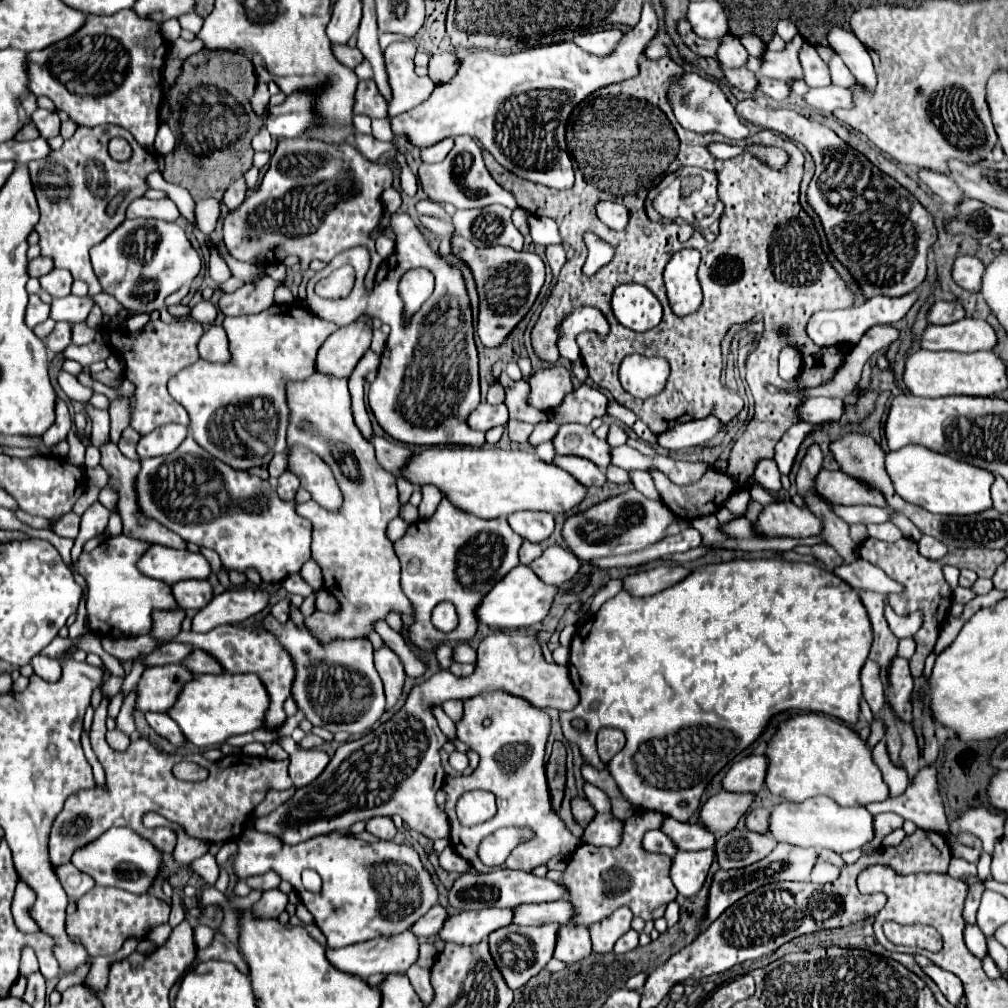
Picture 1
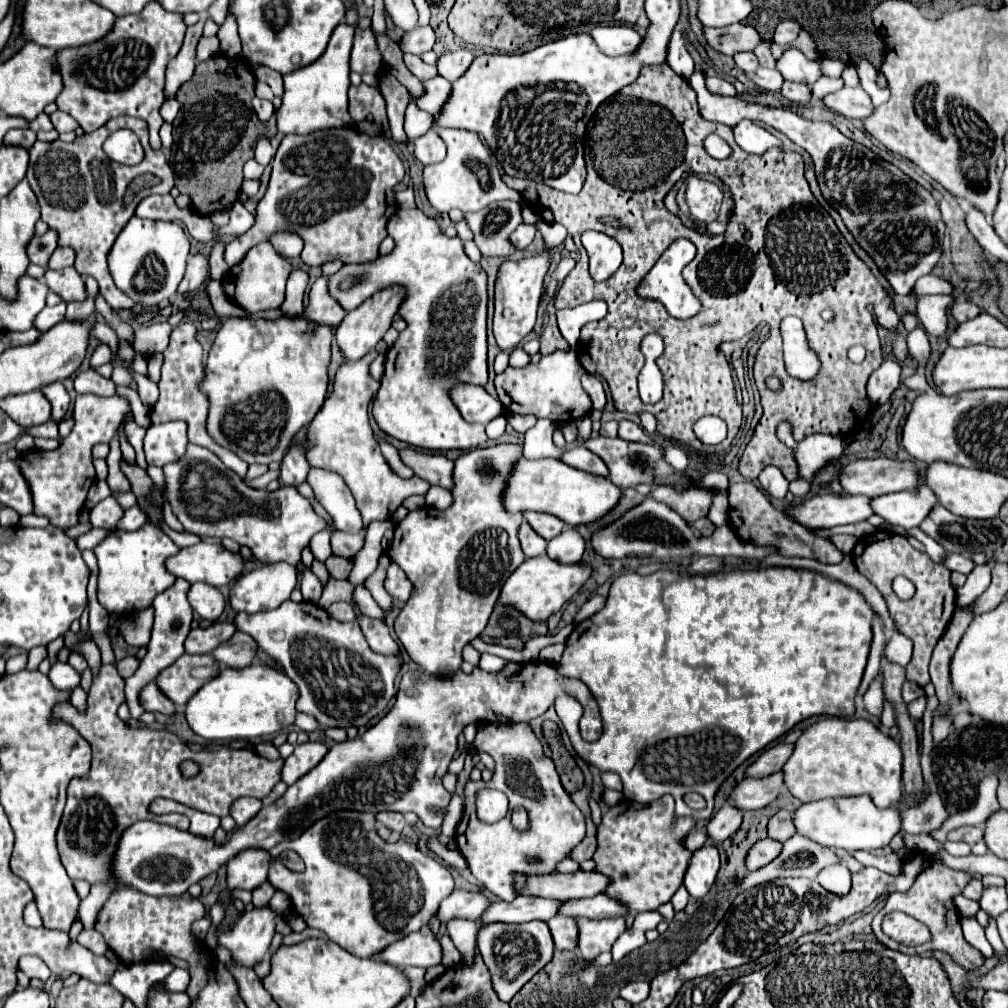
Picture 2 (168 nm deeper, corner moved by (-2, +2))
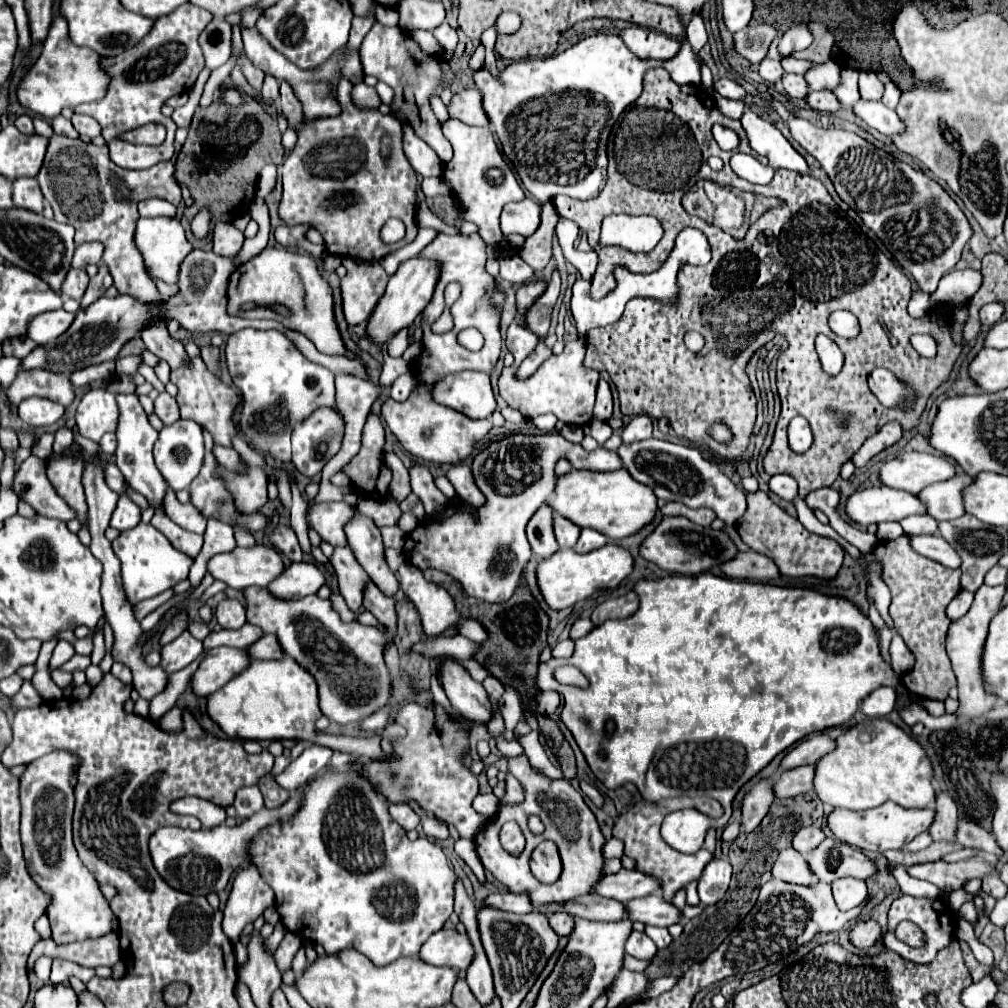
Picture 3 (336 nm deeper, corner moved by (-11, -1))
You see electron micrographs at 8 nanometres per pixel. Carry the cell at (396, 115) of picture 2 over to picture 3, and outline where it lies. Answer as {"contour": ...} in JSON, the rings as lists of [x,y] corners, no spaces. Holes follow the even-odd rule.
{"contour":[[[403,123],[403,151],[413,165],[413,169],[421,177],[439,177],[443,161],[437,157],[437,153],[415,135],[413,127],[409,123]]]}

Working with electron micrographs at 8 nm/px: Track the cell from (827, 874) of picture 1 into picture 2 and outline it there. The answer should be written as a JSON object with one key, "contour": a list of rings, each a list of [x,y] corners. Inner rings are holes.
{"contour":[[[834,864],[834,866],[828,866],[824,868],[820,874],[818,874],[818,882],[832,894],[836,896],[844,896],[850,892],[850,870],[844,866],[844,864]]]}

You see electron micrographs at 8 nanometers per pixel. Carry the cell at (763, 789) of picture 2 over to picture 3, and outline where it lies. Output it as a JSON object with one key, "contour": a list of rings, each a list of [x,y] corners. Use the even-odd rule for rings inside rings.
{"contour":[[[813,765],[783,771],[773,781],[775,799],[791,799],[813,789]]]}

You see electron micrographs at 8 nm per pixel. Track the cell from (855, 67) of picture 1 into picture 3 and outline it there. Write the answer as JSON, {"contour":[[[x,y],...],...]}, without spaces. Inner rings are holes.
{"contour":[[[889,81],[889,83],[885,83],[885,91],[883,91],[883,99],[881,101],[883,101],[883,105],[895,109],[895,105],[899,101],[899,95],[901,95],[901,91]]]}

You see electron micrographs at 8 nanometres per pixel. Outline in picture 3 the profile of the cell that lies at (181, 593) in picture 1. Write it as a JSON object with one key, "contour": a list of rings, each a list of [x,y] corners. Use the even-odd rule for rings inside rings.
{"contour":[[[223,599],[215,609],[215,619],[223,629],[237,629],[245,623],[245,609],[237,599]]]}

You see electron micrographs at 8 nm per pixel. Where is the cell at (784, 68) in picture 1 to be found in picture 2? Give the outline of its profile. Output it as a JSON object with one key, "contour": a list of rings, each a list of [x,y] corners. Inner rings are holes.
{"contour":[[[788,48],[784,56],[776,62],[776,68],[782,72],[782,76],[790,82],[804,82],[814,84],[822,72],[818,60],[808,60],[800,50]]]}

